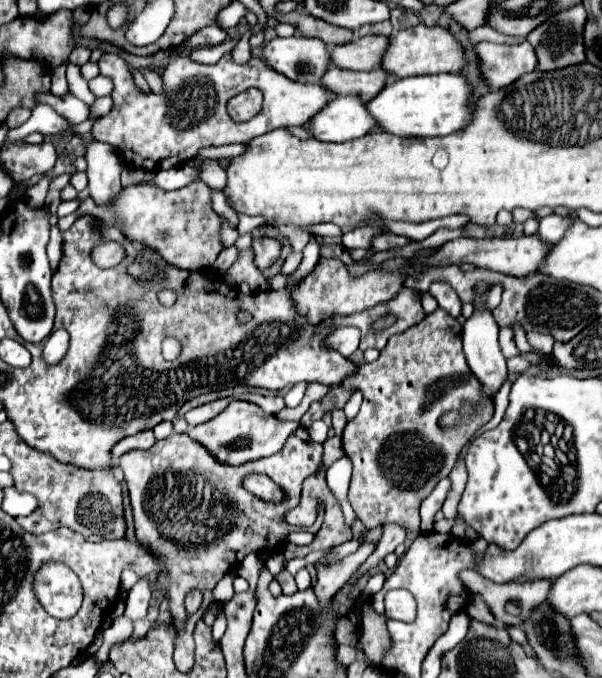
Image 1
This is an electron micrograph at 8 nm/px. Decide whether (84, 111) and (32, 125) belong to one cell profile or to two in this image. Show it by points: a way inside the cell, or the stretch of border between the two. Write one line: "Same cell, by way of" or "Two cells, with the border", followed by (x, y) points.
Two cells, with the border (39, 103), (46, 103), (52, 106), (72, 126)

